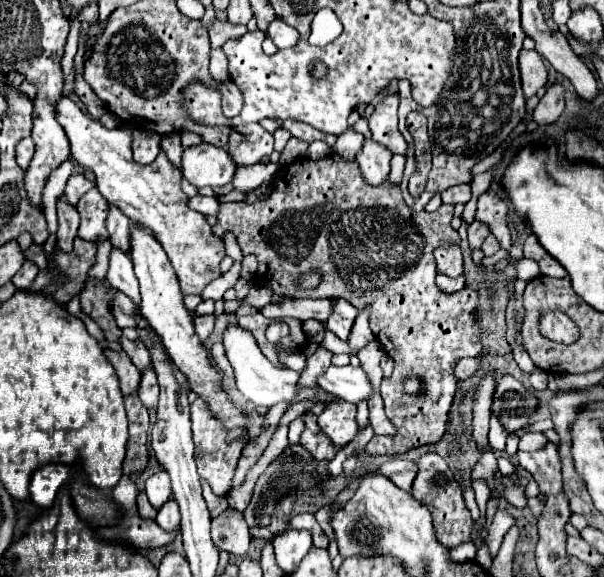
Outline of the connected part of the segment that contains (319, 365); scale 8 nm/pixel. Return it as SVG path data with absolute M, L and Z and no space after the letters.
M318 345L316 353L308 357L308 367L306 367L306 371L302 373L300 383L306 385L306 387L314 387L314 385L316 385L316 379L328 369L330 359L332 359L332 353L330 353L326 347Z

